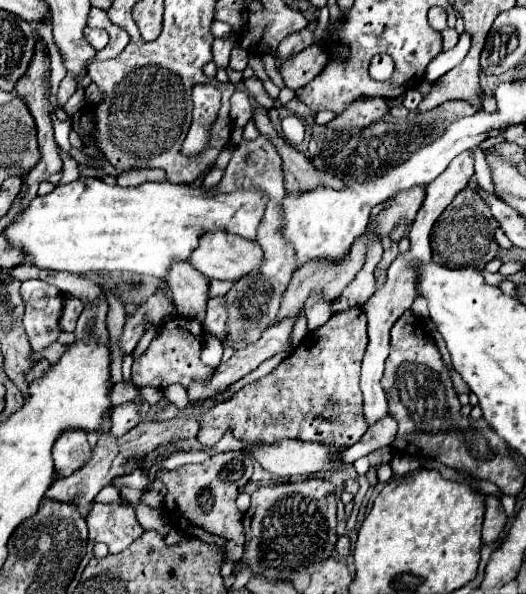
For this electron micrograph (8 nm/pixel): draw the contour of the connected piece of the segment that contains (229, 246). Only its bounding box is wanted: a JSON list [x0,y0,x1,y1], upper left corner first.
[189,229,263,281]

